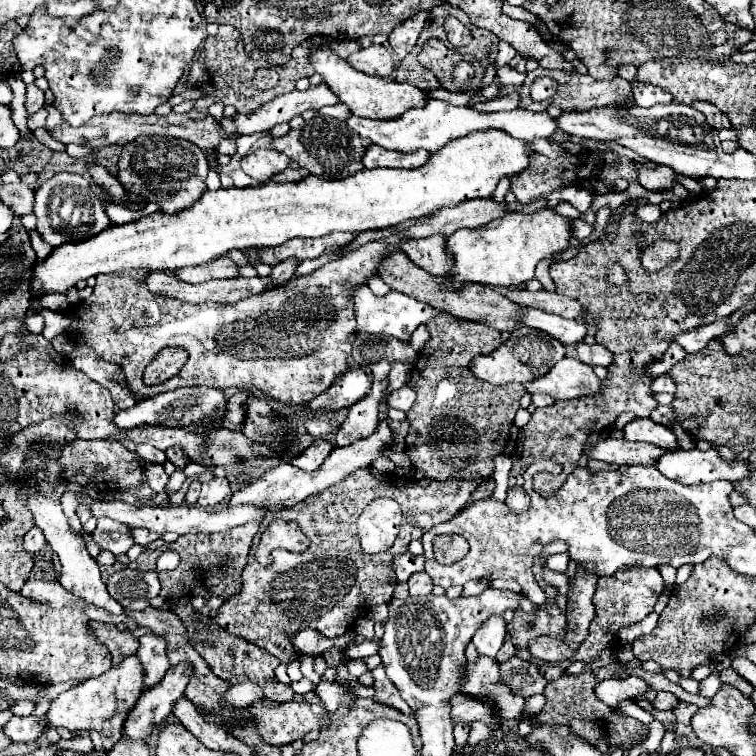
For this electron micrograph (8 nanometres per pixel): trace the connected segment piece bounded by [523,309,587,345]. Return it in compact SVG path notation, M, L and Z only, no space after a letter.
M523 309L523 313L525 313L525 325L553 335L563 345L579 343L587 335L587 327L579 321L569 321L559 315L551 315L537 309Z

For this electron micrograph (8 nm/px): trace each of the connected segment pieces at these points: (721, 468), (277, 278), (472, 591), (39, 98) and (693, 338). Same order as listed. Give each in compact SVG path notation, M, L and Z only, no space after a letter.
M693 447L687 451L681 449L675 453L661 455L661 459L657 459L657 469L669 479L675 479L683 485L711 483L717 479L727 479L733 483L749 477L751 461L749 459L727 461L713 447L709 451Z
M287 259L287 261L279 263L279 265L275 265L275 267L273 267L273 271L271 271L271 275L269 275L269 279L273 279L273 287L285 285L285 283L293 277L295 265L297 265L297 263L295 263L293 259Z
M481 579L481 581L467 581L463 585L463 595L469 597L469 595L479 595L481 591L485 591L489 587L489 581L487 579Z
M35 83L27 85L27 101L25 101L27 113L31 115L31 113L39 111L43 105L45 105L45 99L43 99L43 91L41 91L41 89L39 89Z
M721 317L709 325L701 325L689 333L679 333L675 337L675 341L687 351L687 353L695 353L695 351L701 351L707 347L707 343L711 339L717 339L717 337L723 337L727 333L727 321L729 317Z

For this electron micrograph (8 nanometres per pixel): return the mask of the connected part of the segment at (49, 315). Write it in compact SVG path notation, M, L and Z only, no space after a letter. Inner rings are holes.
M45 310L41 316L44 318L42 335L49 341L57 337L59 333L63 333L65 327L69 325L69 319L65 315L57 315L57 313Z

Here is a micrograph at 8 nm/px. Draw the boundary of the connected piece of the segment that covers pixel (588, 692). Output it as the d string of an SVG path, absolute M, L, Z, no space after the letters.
M603 649L597 659L587 661L585 663L585 671L579 675L561 675L555 681L549 681L543 695L547 699L545 707L541 713L537 713L535 717L531 717L531 725L535 723L545 723L545 725L567 725L577 737L593 743L593 747L597 747L597 751L605 751L605 755L611 755L615 749L623 749L629 751L635 745L641 745L643 739L647 737L649 729L633 719L627 717L619 707L609 707L605 705L597 695L595 695L595 685L601 683L601 679L597 677L597 671L601 667L623 667L623 663L617 659L617 653L613 649Z

